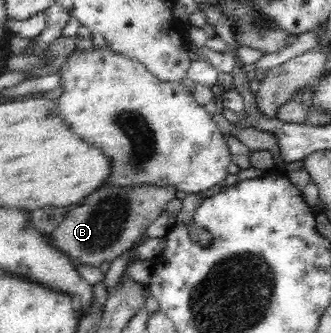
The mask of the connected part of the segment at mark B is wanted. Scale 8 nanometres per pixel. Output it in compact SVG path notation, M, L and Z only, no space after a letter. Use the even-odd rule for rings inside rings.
M102 186L93 191L80 205L67 211L61 224L51 233L52 240L69 259L99 267L103 261L111 262L131 250L147 227L166 211L167 204L177 197L176 194L174 186Z

